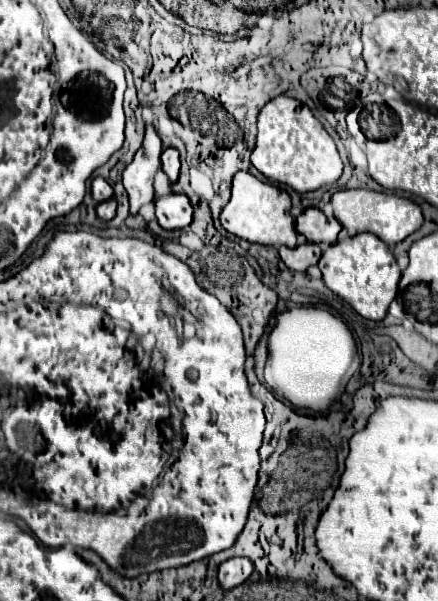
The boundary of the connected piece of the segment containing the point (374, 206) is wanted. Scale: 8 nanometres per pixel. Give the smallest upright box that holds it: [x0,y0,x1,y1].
[332,189,422,245]

